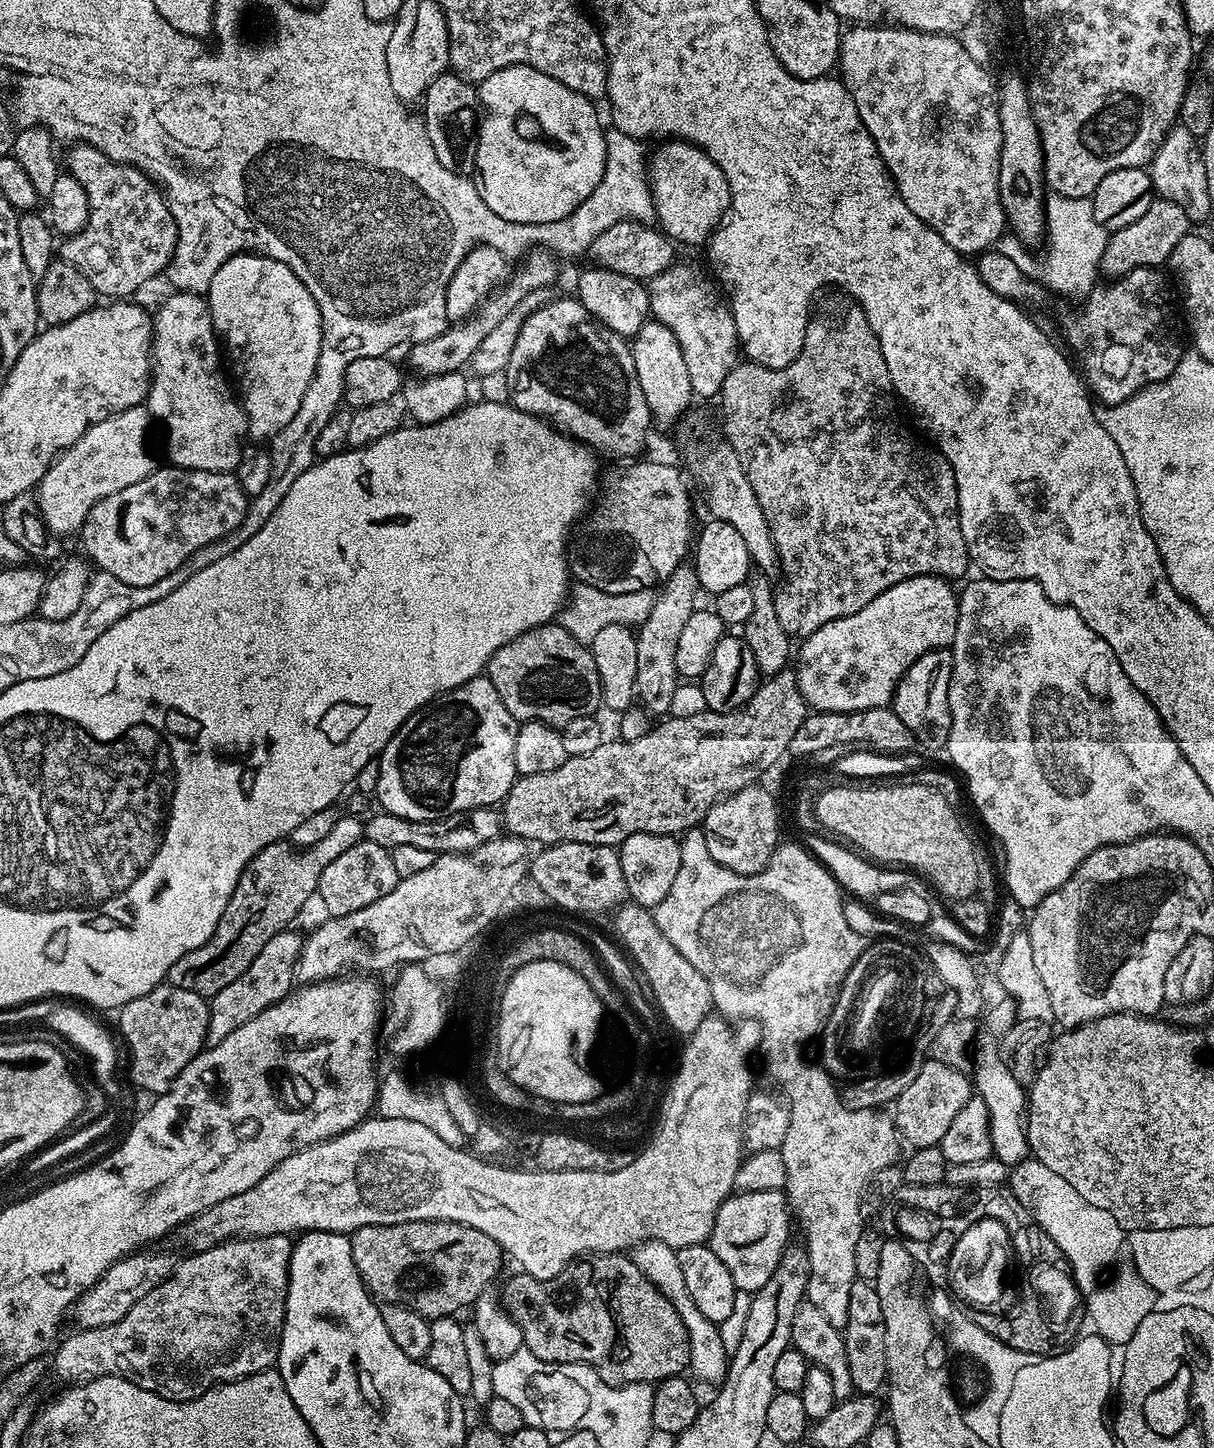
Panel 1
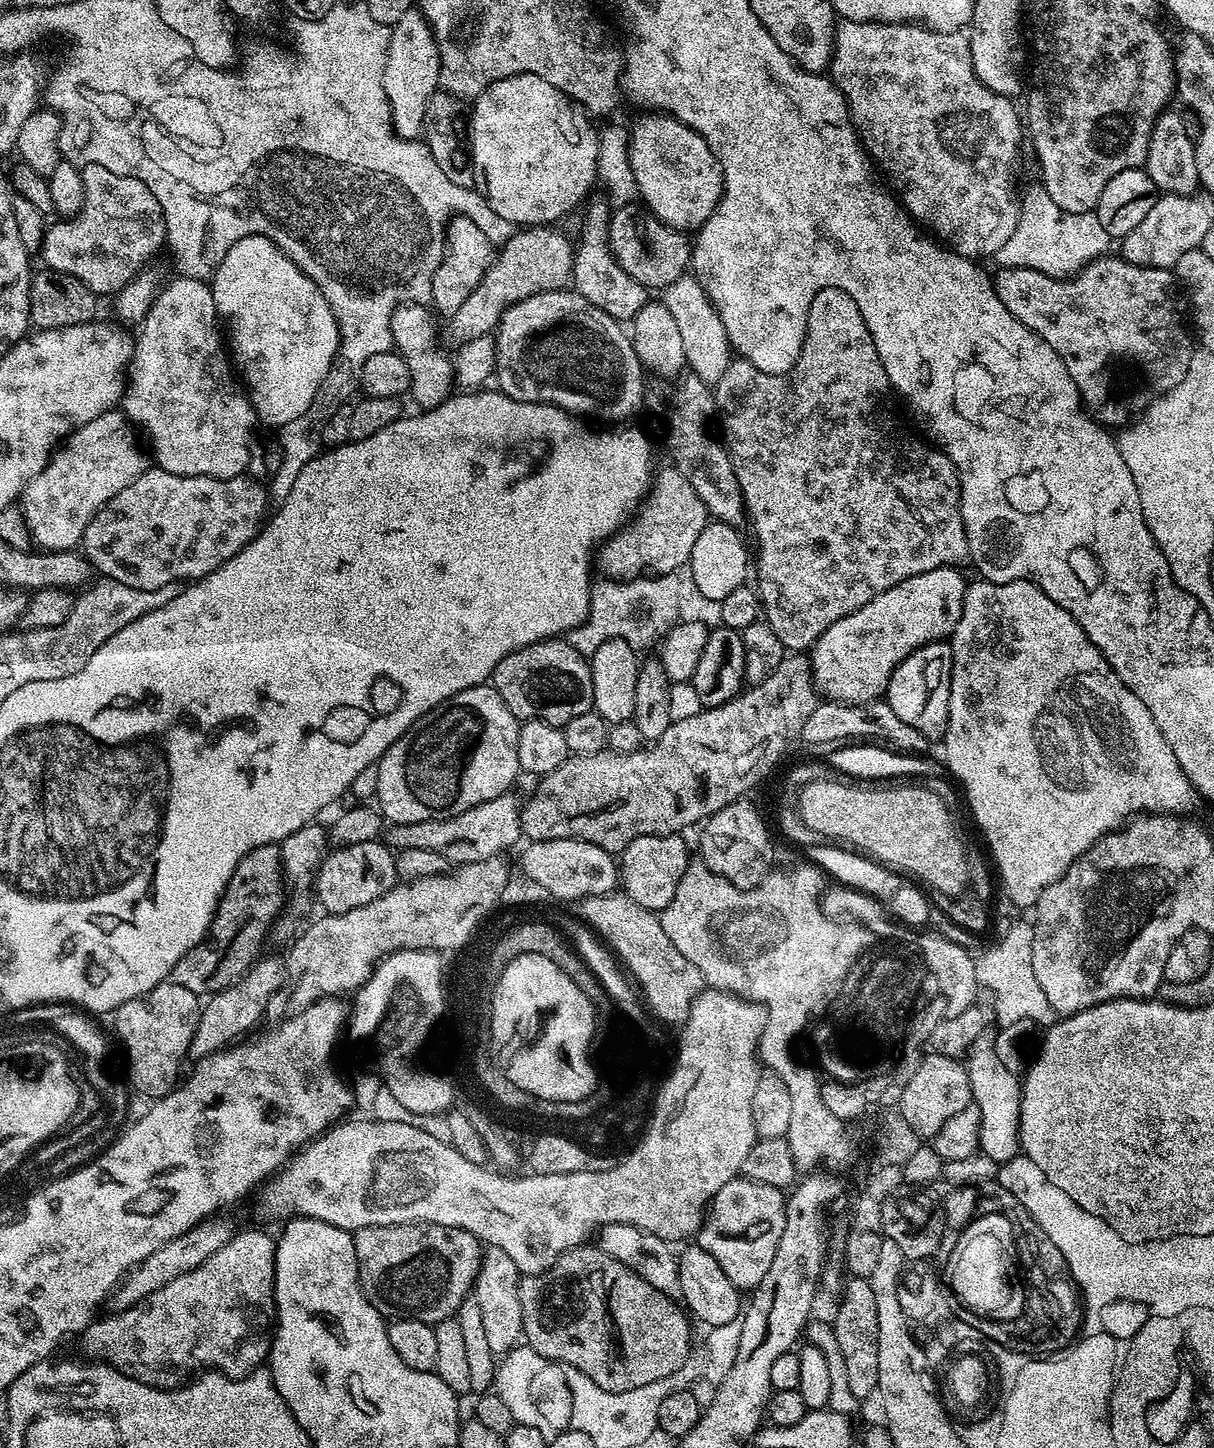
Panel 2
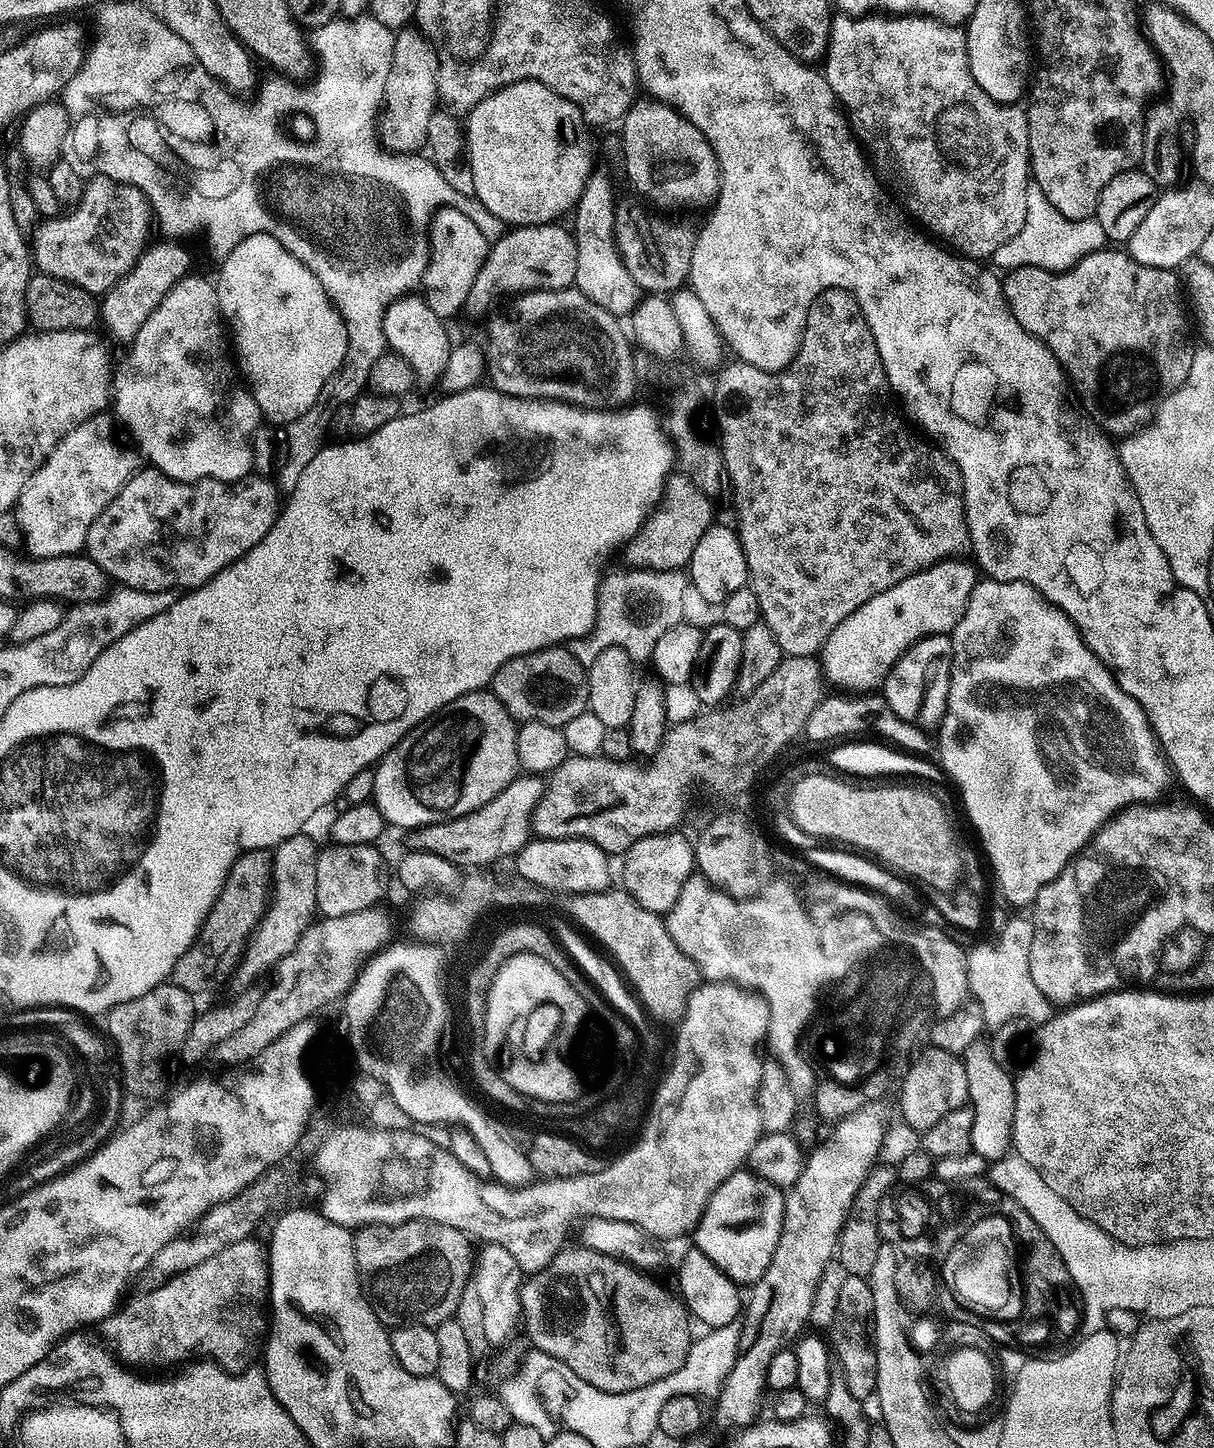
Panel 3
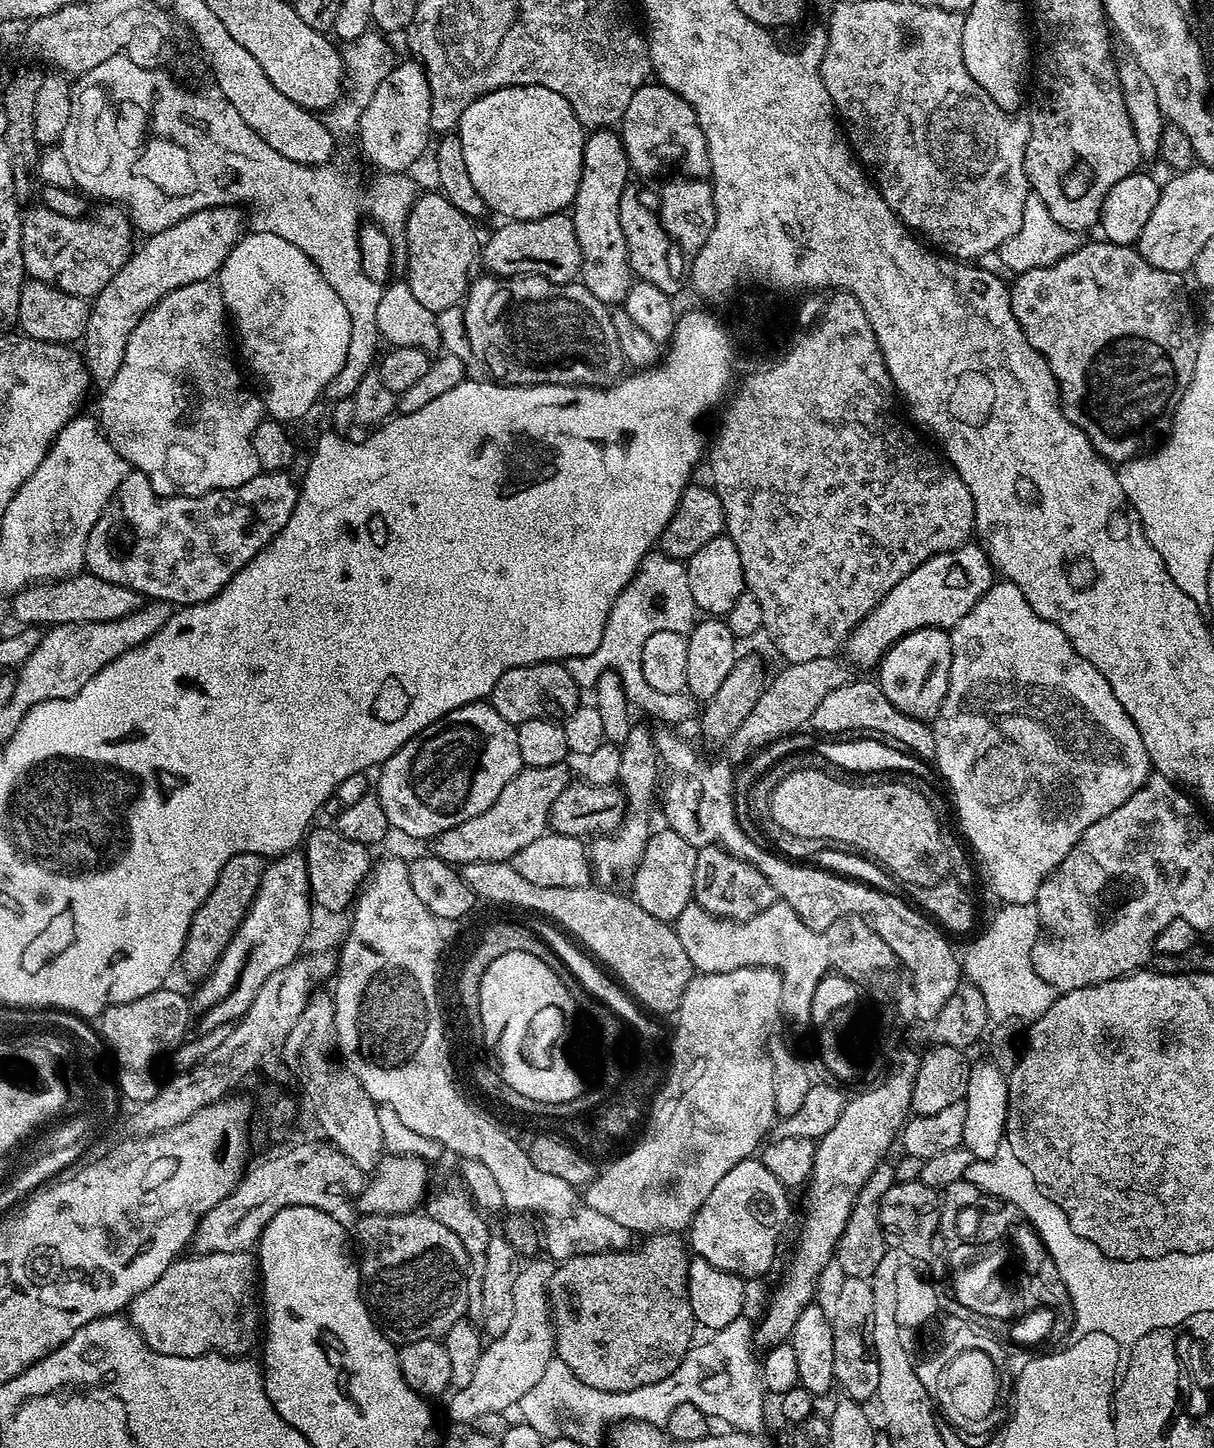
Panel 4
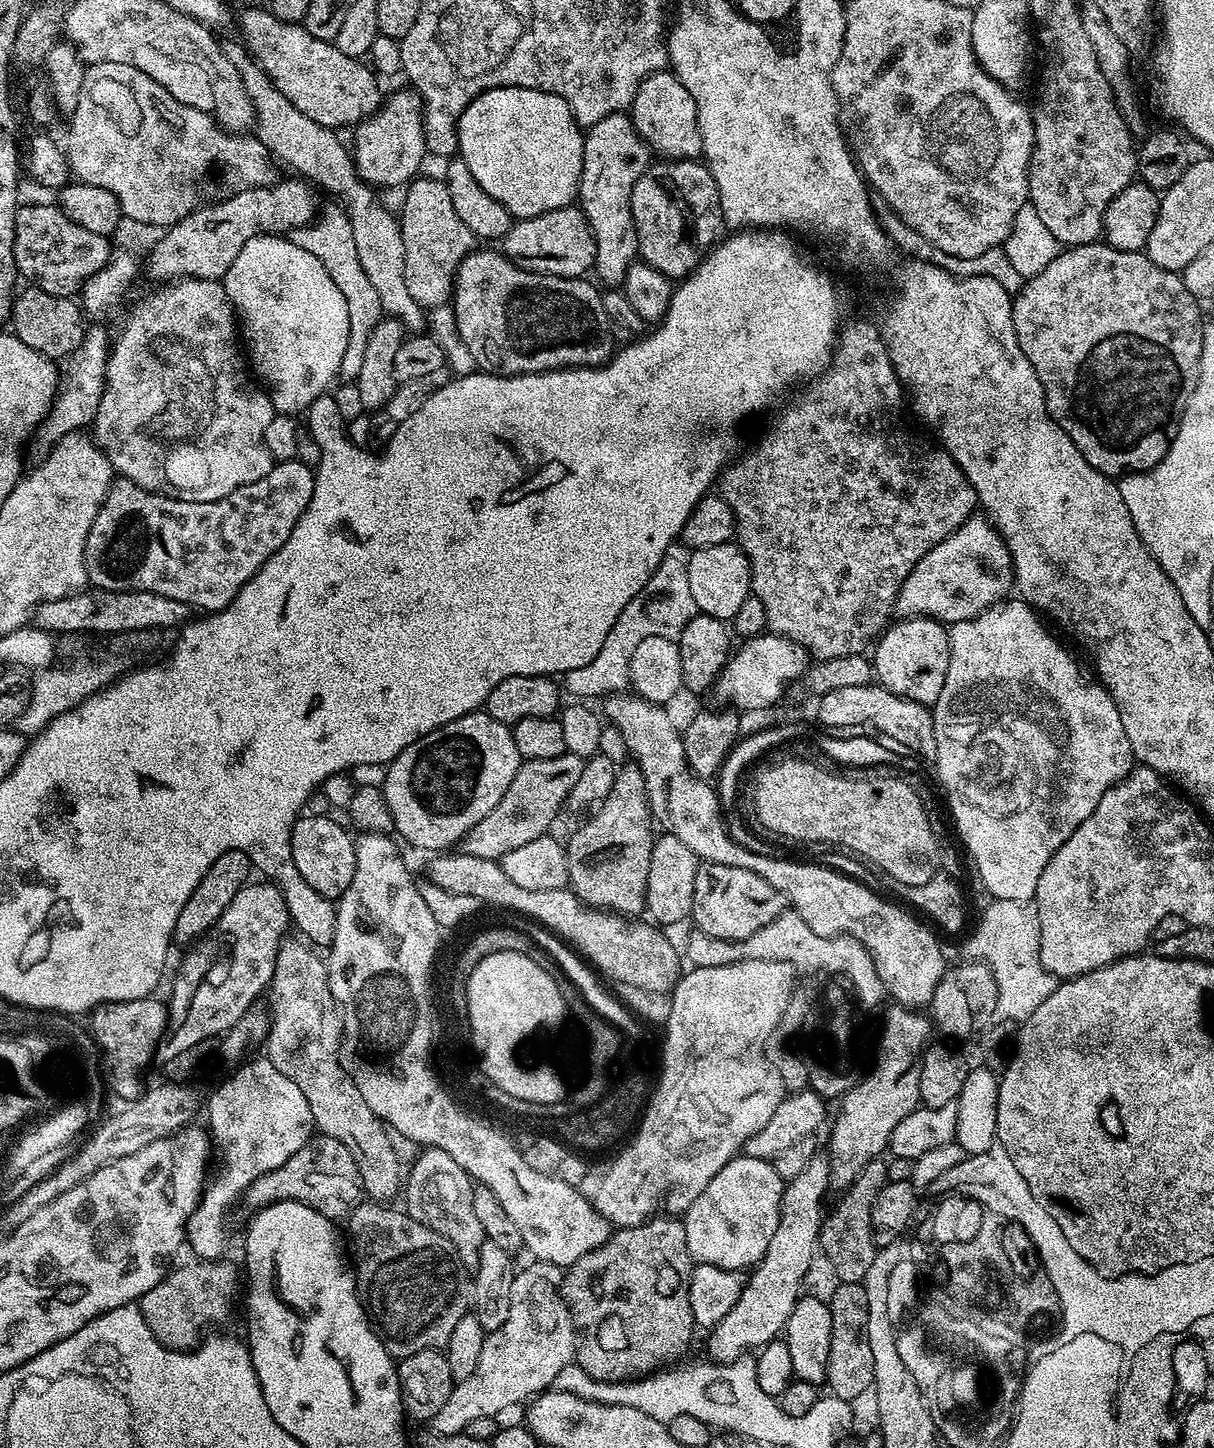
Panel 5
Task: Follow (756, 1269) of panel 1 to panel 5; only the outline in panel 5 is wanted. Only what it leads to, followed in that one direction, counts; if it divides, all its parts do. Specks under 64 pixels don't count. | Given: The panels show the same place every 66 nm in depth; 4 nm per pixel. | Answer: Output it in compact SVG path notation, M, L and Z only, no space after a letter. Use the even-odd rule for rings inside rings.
M743 1154L735 1156L730 1163L722 1166L714 1178L710 1178L710 1186L694 1198L694 1206L683 1213L682 1219L686 1230L686 1246L690 1250L696 1264L713 1264L726 1270L751 1269L760 1263L766 1254L766 1246L770 1246L770 1238L774 1238L774 1230L778 1230L780 1203L786 1181L776 1172L775 1163L762 1158L750 1158Z

